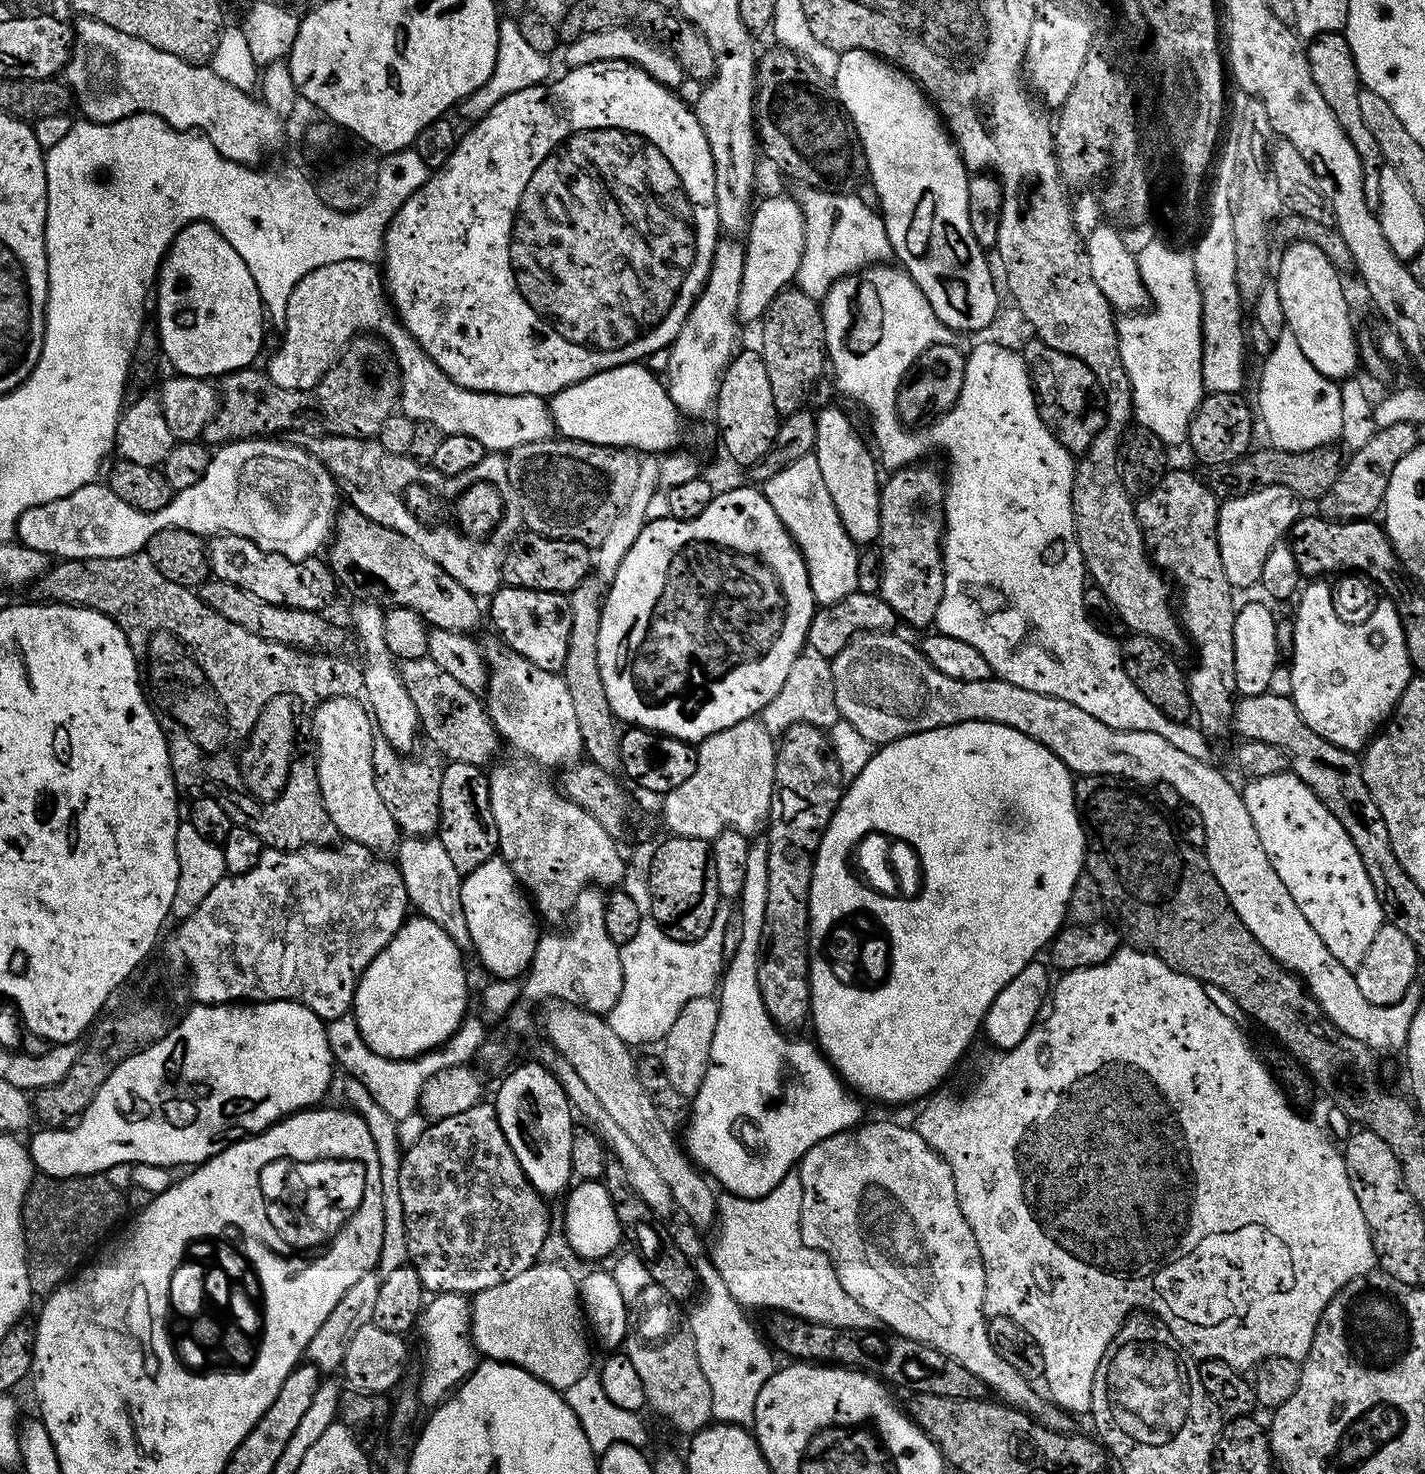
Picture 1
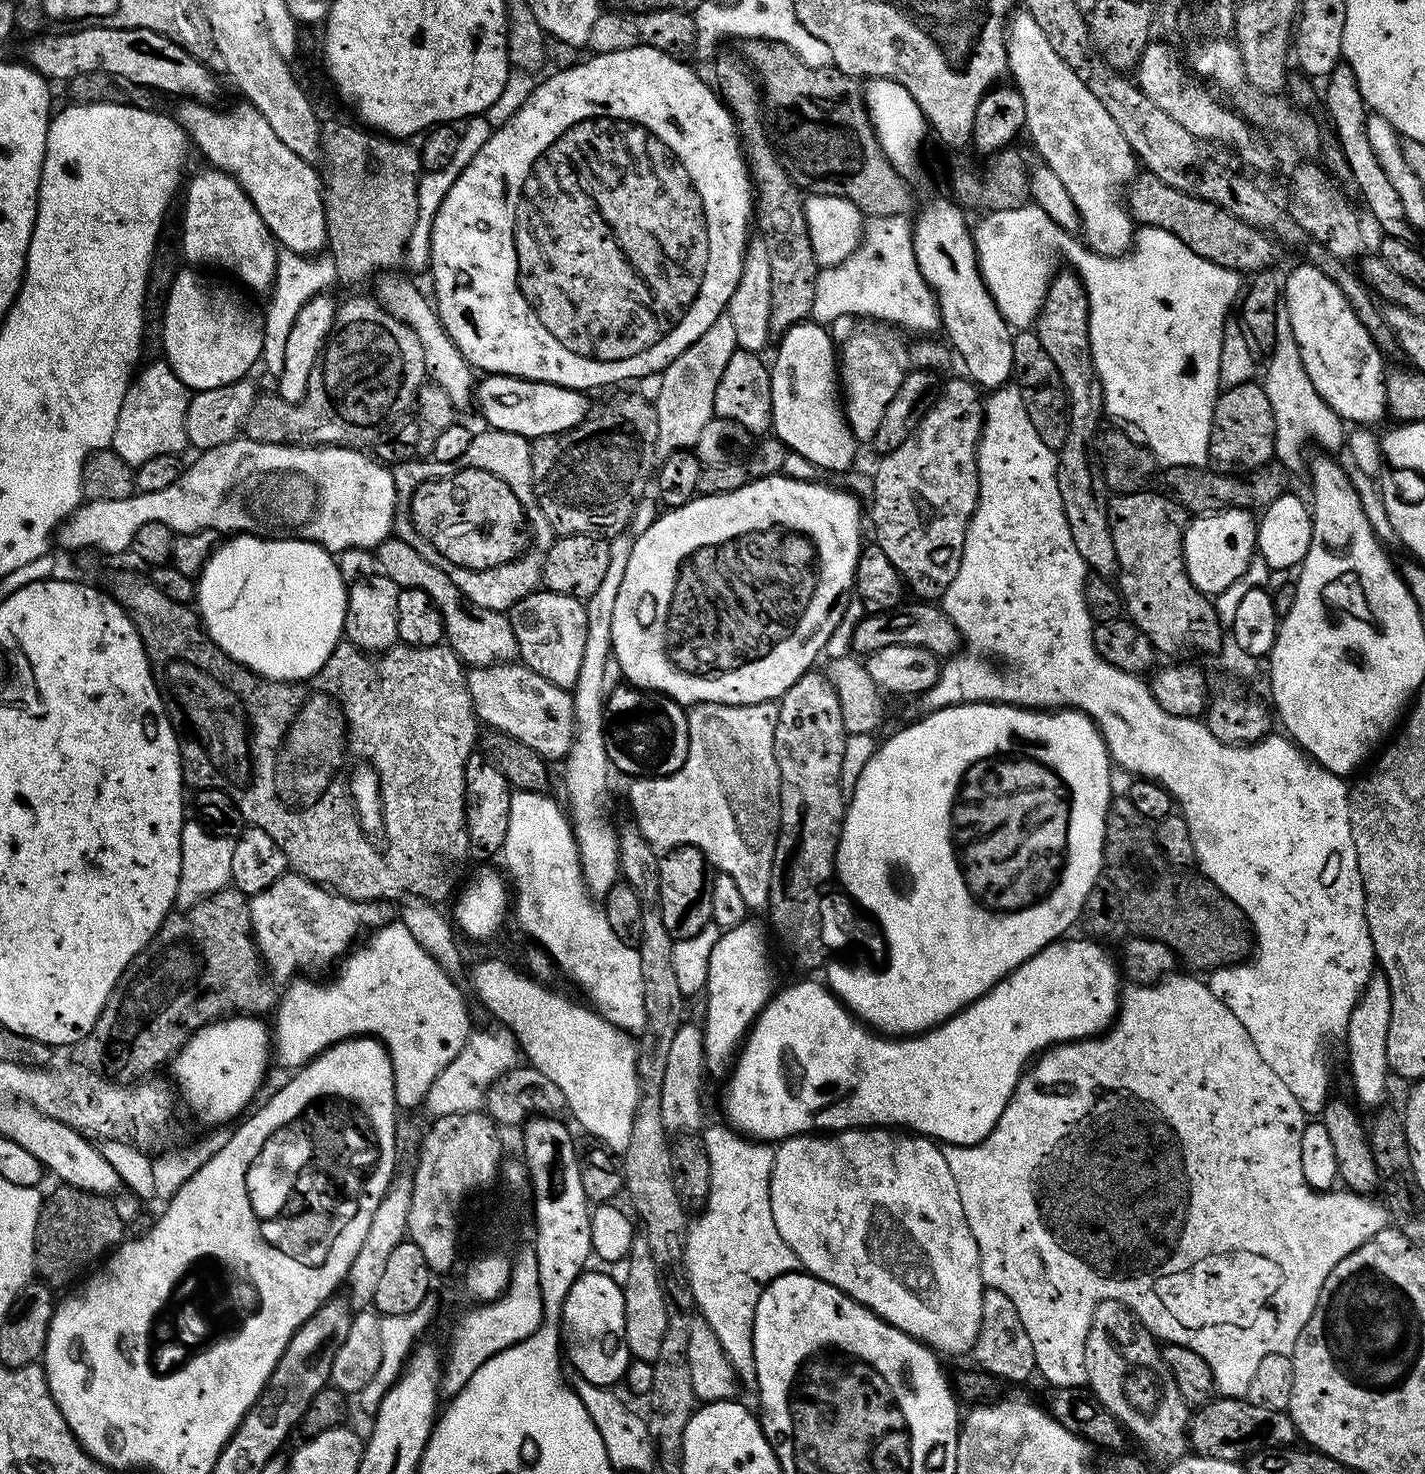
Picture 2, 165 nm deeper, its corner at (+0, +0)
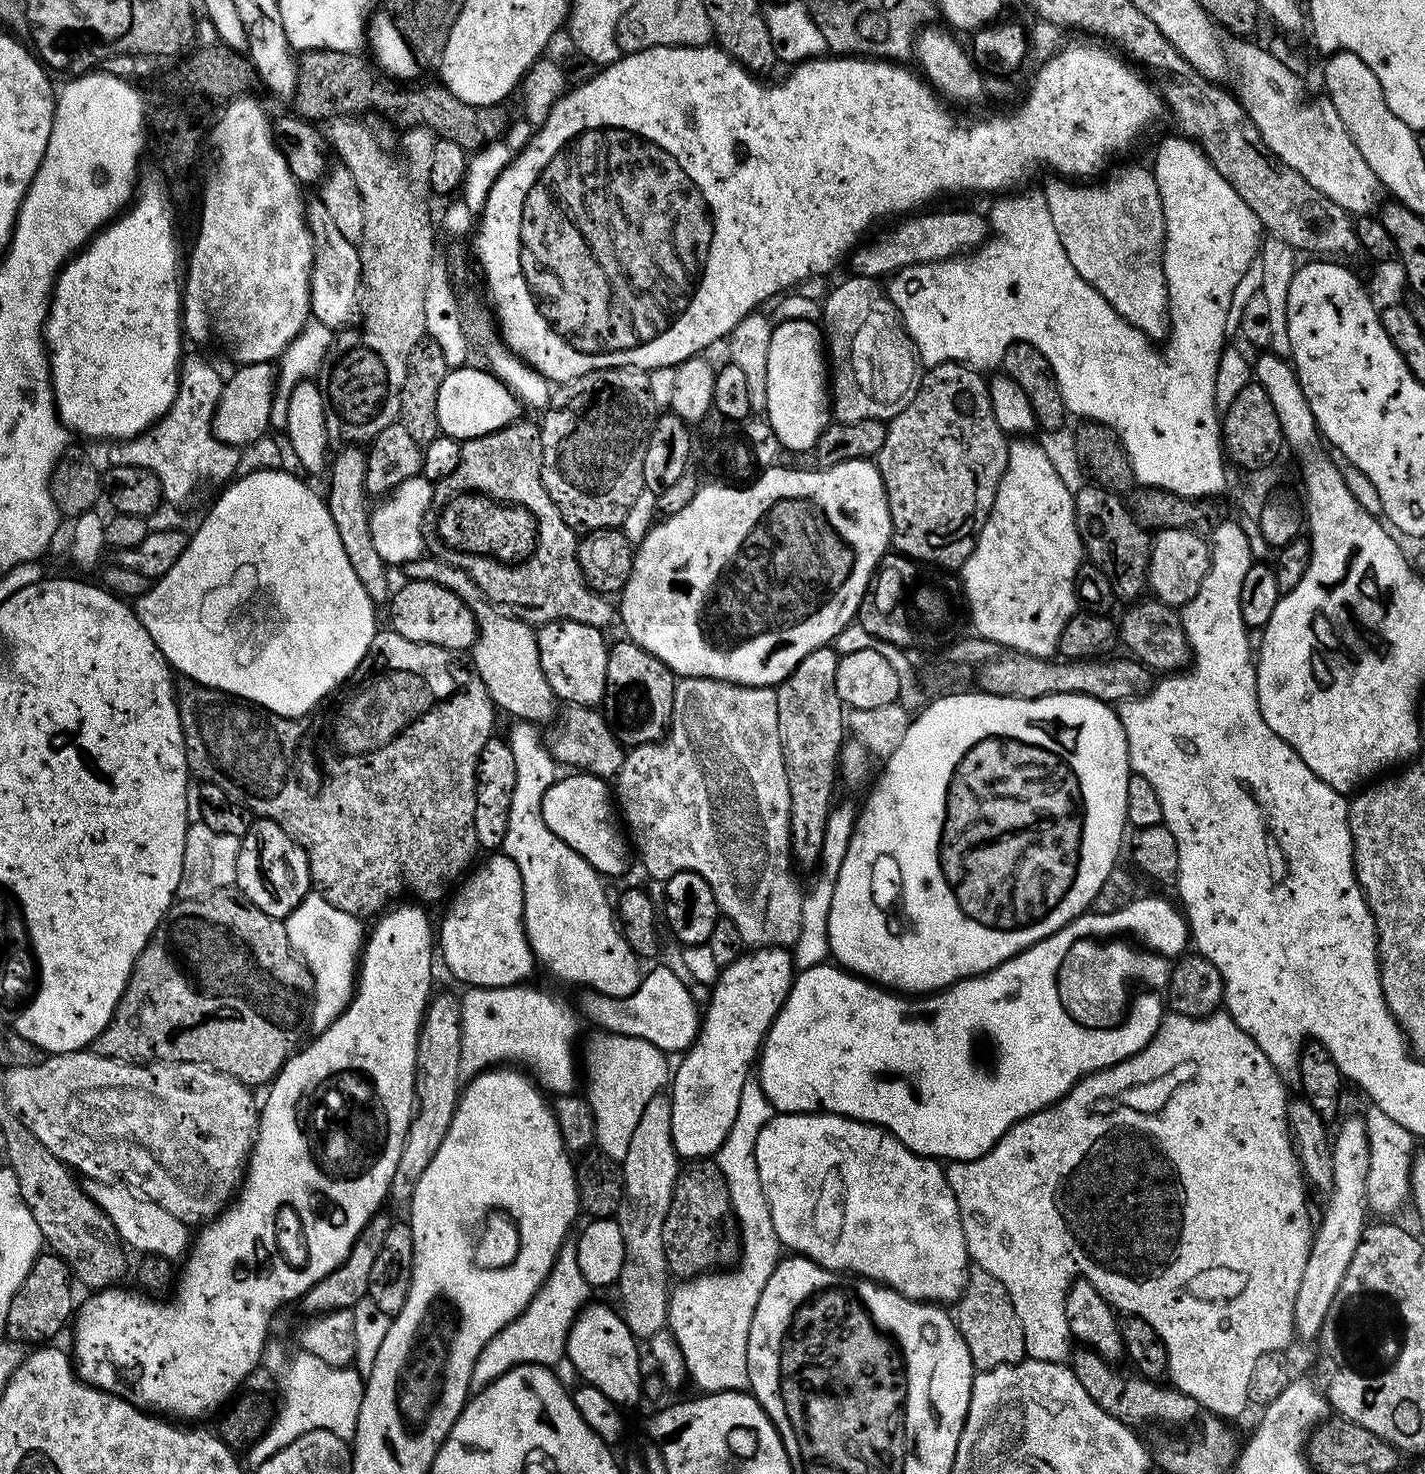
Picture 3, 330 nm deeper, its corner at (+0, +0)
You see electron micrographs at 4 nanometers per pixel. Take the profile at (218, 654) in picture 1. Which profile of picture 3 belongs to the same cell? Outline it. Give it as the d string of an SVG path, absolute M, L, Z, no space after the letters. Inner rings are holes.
M391 630L377 631L370 650L351 675L354 678L360 678L360 676L364 678L370 674L368 682L358 682L360 690L356 694L358 696L356 702L342 712L338 712L336 706L326 706L326 710L318 714L316 724L310 726L310 734L306 734L308 738L306 740L288 740L286 756L278 758L276 762L274 762L274 738L270 732L270 720L260 720L254 714L254 706L251 703L244 703L244 714L240 714L238 726L234 728L236 732L232 732L228 726L228 704L233 697L229 693L196 684L193 680L181 679L176 692L176 705L184 735L184 749L188 759L189 773L195 779L197 776L197 781L222 786L222 790L226 790L226 794L230 794L230 798L234 802L238 802L243 808L248 809L253 817L273 820L275 824L282 826L282 830L286 830L286 834L290 834L290 838L294 838L294 842L298 842L298 846L302 846L302 850L306 850L312 888L324 896L326 902L330 902L330 906L338 906L338 910L346 910L353 914L376 911L379 913L385 907L383 904L391 896L398 895L399 892L413 892L418 899L425 900L425 902L420 901L425 905L432 904L435 900L442 899L441 901L443 901L449 895L448 887L452 883L455 885L469 871L468 863L475 858L476 852L478 853L474 834L476 767L480 761L482 746L486 746L486 742L493 739L492 727L496 724L496 716L498 717L497 709L492 703L486 686L476 677L475 671L465 661L464 665L460 659L461 657L457 653L448 648L430 646L422 642L410 642L410 638L402 638L402 634Z

